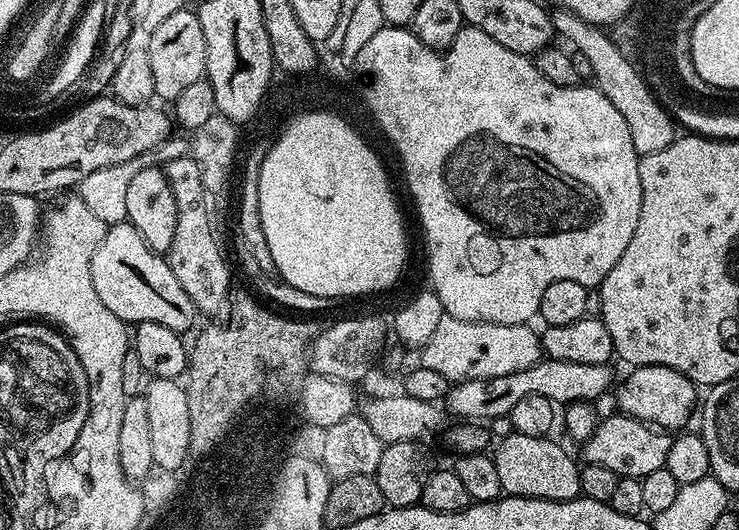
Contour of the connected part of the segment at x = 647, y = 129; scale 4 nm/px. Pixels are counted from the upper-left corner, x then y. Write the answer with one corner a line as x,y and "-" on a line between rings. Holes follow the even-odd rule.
556,10
551,13
552,26
557,37
569,40
579,55
590,62
591,79
602,95
610,98
610,103
618,114
626,121
630,130
630,138
634,141
634,150
640,157
654,154
658,150
666,150
672,141
677,139
678,128
673,116
660,104
655,91
648,87
641,69
627,56
623,55
613,42
611,35
603,27
578,18
573,12
-
632,64
635,64
632,65
-
677,130
677,132
676,132

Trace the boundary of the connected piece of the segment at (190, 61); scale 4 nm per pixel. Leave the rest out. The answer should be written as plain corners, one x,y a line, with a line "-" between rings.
181,10
170,14
170,18
166,18
166,22
162,22
162,26
158,26
158,30
154,30
154,34
147,37
146,47
150,58
150,74
152,75
150,87
159,99
161,96
165,102
174,101
178,98
178,94
182,94
182,90
186,90
186,86
205,79
206,38
202,38
202,22
198,22
195,11

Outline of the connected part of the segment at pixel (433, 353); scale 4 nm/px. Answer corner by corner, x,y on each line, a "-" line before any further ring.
445,313
430,341
420,350
418,364
437,371
452,384
518,373
536,365
544,356
543,341
531,328
528,324
472,323

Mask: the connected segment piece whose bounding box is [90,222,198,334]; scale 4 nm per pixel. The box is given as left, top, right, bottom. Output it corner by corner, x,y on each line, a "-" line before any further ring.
127,222
107,225
102,242
98,250
94,250
94,258
90,262
90,278
106,310
118,314
118,318
129,325
158,322
184,334
198,319
194,302
190,302
190,294
186,294
178,278
174,278
174,270
170,270
167,259
146,246
142,234
138,234
138,230

